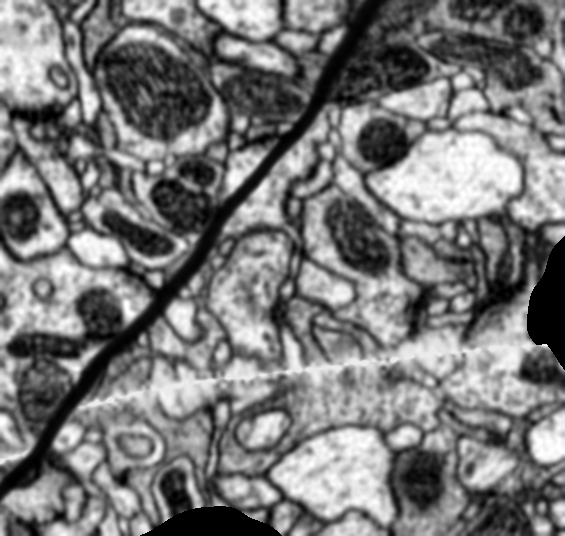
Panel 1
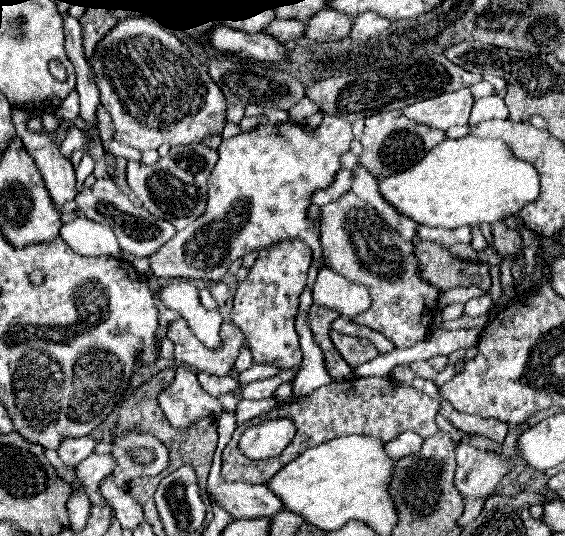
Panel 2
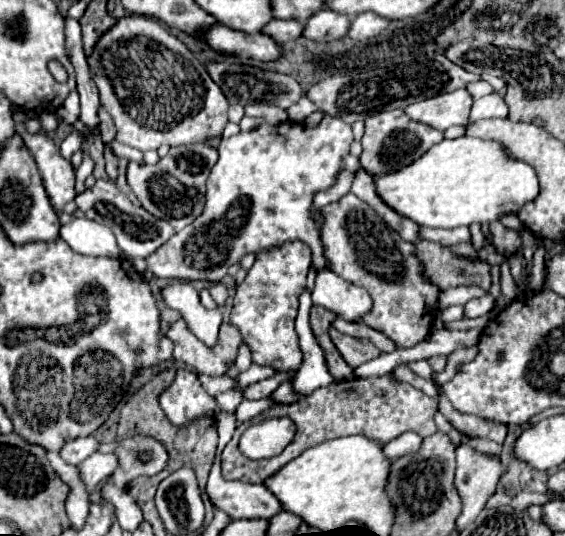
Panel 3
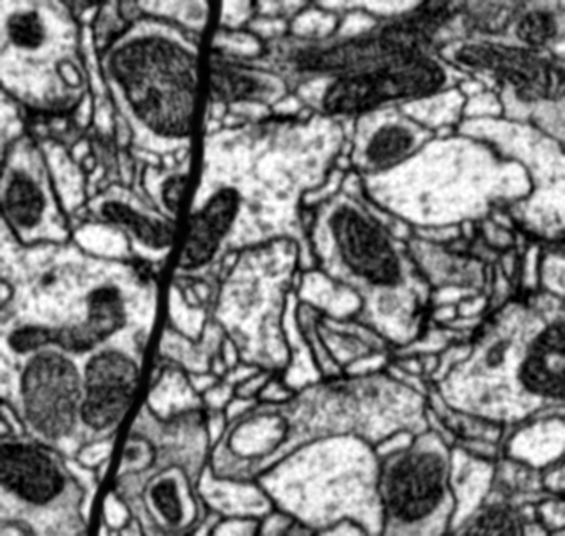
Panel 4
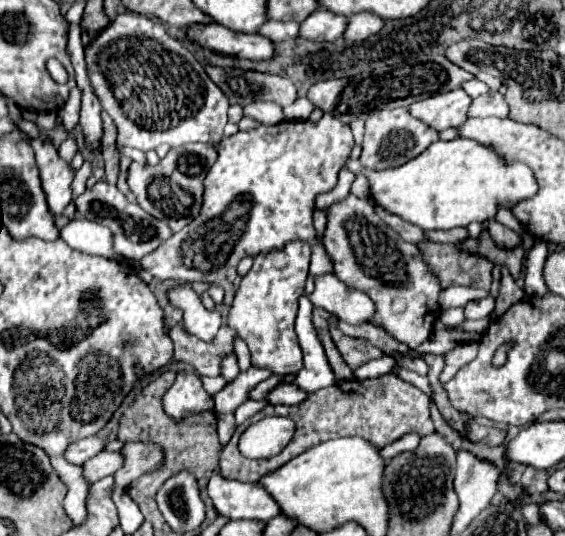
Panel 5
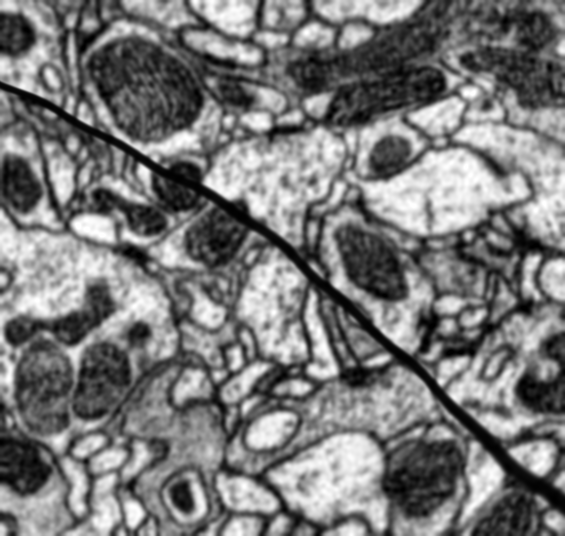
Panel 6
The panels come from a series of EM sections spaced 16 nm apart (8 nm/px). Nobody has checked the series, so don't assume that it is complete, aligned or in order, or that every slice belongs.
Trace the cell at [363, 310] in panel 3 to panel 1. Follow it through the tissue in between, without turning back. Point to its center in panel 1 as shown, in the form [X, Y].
[316, 285]

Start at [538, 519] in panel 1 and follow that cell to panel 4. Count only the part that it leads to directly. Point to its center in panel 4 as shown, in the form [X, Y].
[534, 533]

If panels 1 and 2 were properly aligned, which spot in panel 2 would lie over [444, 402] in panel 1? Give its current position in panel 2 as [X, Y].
[443, 408]

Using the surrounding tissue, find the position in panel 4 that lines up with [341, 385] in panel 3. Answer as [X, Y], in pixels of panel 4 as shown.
[330, 383]

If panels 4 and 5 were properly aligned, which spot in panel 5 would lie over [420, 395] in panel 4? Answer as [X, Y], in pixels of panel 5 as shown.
[427, 397]

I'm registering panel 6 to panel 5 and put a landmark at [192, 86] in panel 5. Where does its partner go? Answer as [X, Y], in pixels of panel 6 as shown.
[187, 93]

